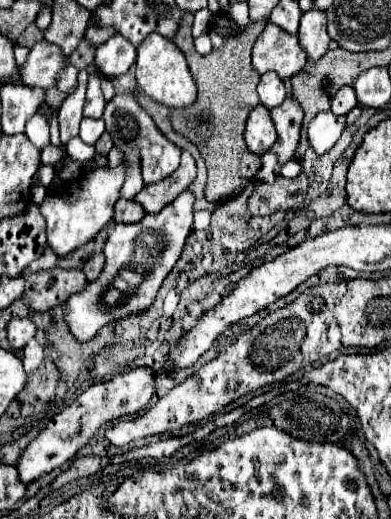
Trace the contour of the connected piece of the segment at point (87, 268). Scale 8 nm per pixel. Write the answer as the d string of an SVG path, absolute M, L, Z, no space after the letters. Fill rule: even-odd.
M95 253L93 257L87 257L87 261L83 265L83 273L85 273L87 281L95 281L95 277L99 277L99 273L103 269L103 261L105 261L103 253Z

